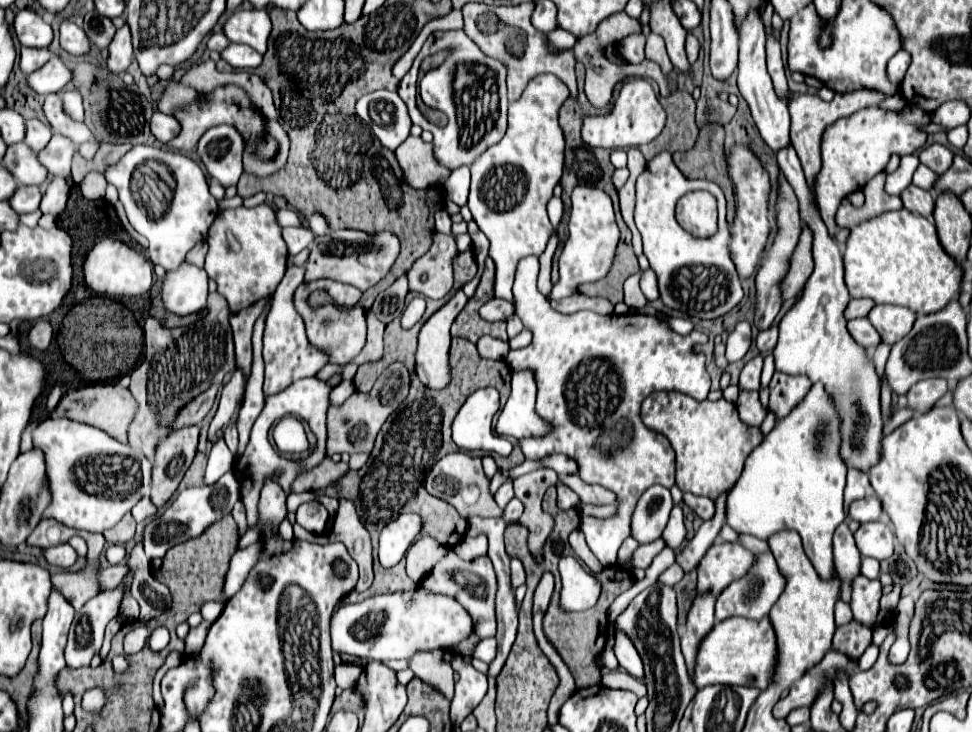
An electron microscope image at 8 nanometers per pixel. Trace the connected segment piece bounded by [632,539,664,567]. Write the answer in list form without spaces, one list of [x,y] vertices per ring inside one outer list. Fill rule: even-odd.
[[[658,539],[658,541],[650,543],[650,545],[640,545],[632,555],[632,565],[634,567],[648,567],[652,563],[652,559],[656,557],[656,553],[662,551],[662,549],[664,549],[662,539]]]

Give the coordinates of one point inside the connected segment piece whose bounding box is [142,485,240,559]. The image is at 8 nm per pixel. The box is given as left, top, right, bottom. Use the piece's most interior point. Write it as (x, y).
(186, 517)

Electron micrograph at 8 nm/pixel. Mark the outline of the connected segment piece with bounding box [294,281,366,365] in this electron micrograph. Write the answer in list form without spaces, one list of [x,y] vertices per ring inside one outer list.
[[[316,281],[302,283],[296,289],[296,295],[294,295],[294,305],[296,305],[298,313],[304,317],[309,342],[328,355],[328,363],[346,365],[348,361],[352,361],[362,351],[362,347],[366,343],[366,315],[364,315],[364,309],[362,307],[340,307],[336,303],[328,303],[328,305],[320,305],[320,307],[312,309],[308,305],[308,295],[312,291],[316,291]]]

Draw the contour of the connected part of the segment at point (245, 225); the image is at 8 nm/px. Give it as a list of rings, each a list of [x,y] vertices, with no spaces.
[[[268,203],[252,209],[238,207],[220,211],[208,231],[208,255],[204,269],[218,283],[218,293],[226,297],[230,313],[238,313],[256,301],[272,295],[286,271],[286,243],[276,223],[274,207]]]

